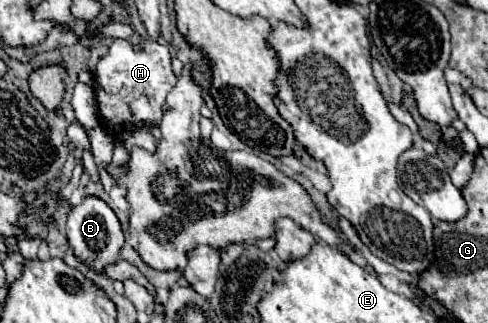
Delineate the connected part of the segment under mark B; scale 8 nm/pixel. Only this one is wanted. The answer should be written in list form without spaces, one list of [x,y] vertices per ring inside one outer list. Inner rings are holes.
[[[94,195],[84,197],[80,205],[70,209],[68,223],[66,223],[66,237],[70,241],[70,247],[74,249],[74,255],[86,261],[96,271],[102,271],[106,265],[116,263],[120,259],[120,249],[124,245],[124,231],[120,219],[106,205],[106,201]]]

